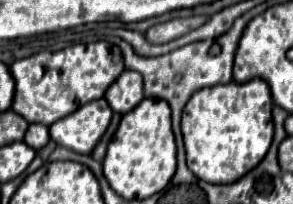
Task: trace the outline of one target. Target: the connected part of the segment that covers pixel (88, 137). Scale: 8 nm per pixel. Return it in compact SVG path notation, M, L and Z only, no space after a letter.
M106 98L94 100L78 108L64 120L50 126L50 136L58 146L80 154L92 154L100 138L104 136L112 118L112 108Z

